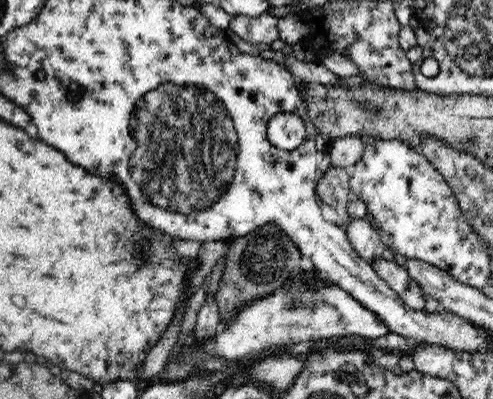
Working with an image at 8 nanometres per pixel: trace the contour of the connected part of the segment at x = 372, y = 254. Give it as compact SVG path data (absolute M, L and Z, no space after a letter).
M367 216L350 219L344 228L354 251L363 260L372 264L382 257L386 241L381 239L380 230L370 224Z

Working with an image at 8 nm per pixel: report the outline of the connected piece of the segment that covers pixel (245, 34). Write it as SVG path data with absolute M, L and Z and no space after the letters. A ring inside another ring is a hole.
M269 14L257 17L231 15L229 28L250 44L264 43L271 45L280 38L280 22L281 20L278 17Z

